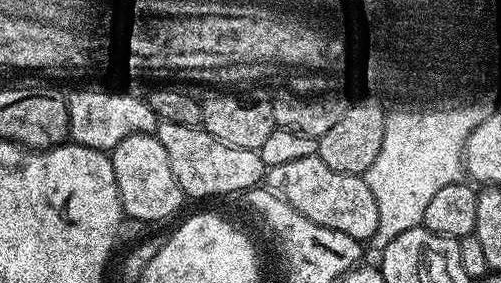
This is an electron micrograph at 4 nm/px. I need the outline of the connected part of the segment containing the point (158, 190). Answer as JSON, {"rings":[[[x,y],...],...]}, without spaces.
{"rings":[[[156,134],[132,135],[127,137],[127,141],[119,141],[119,145],[111,152],[111,170],[113,183],[119,185],[122,212],[128,218],[130,215],[141,223],[161,223],[164,219],[171,218],[184,203],[187,203],[184,189],[179,185],[179,181],[175,181],[175,173],[171,173],[171,161],[167,161],[167,149],[163,149]]]}

